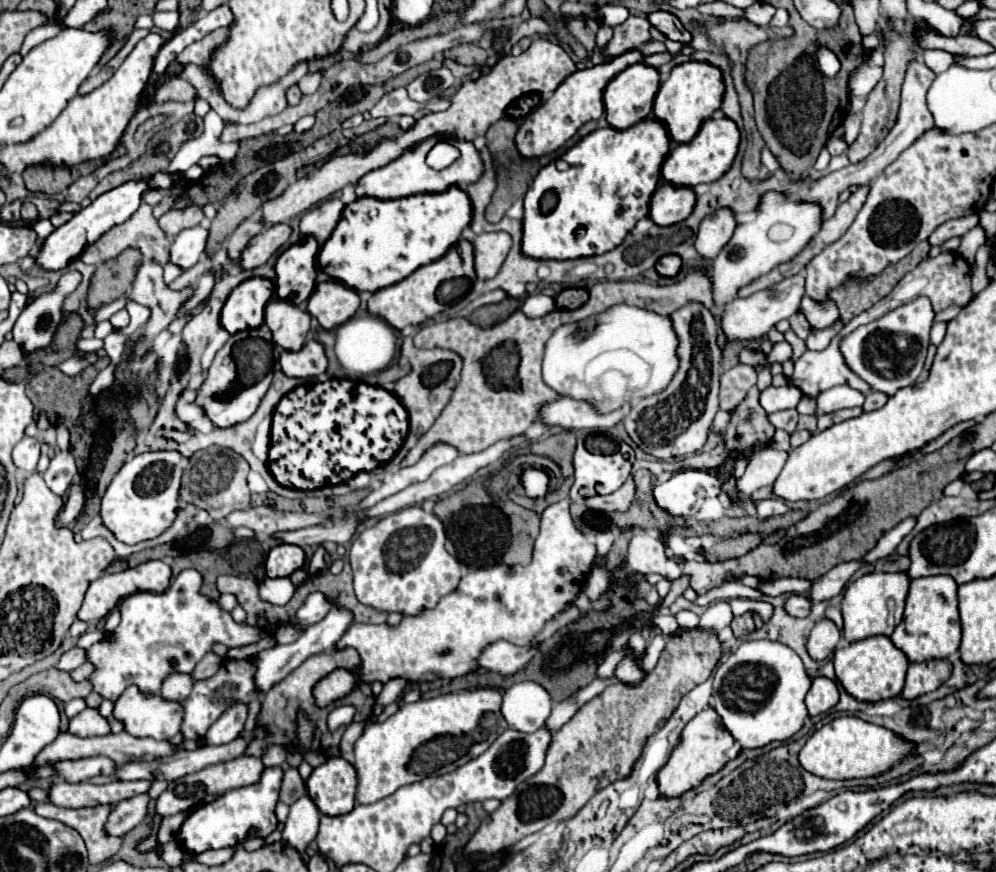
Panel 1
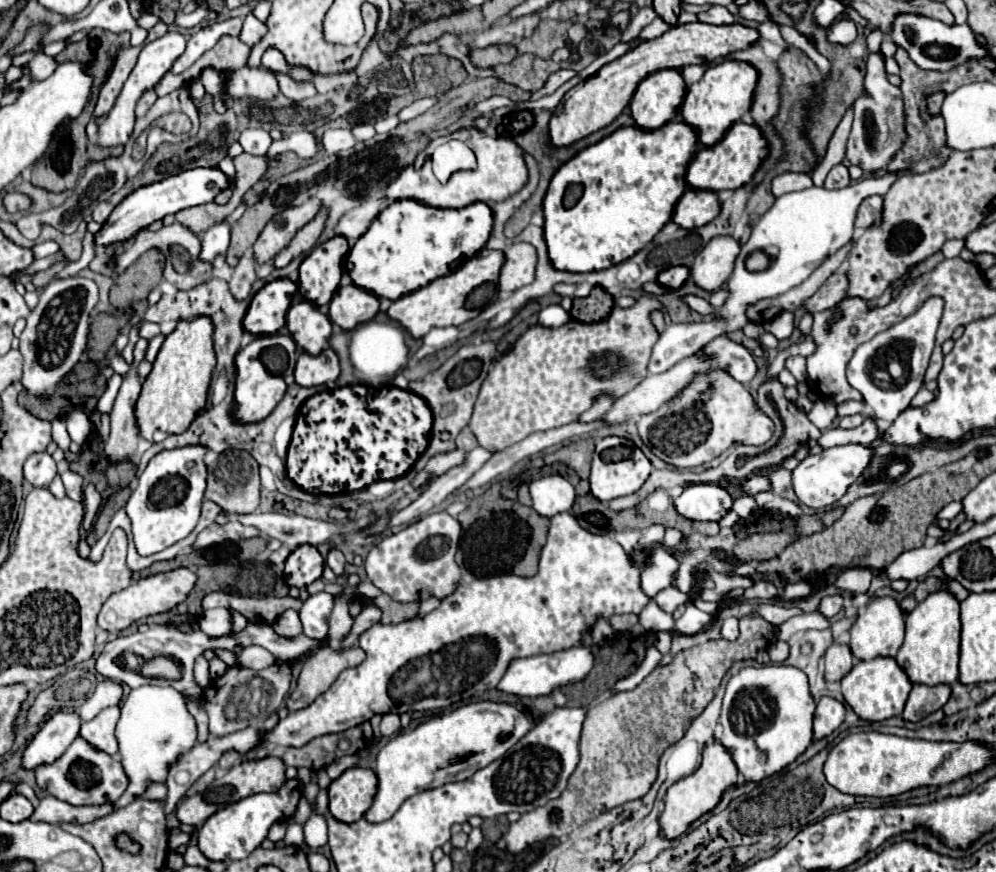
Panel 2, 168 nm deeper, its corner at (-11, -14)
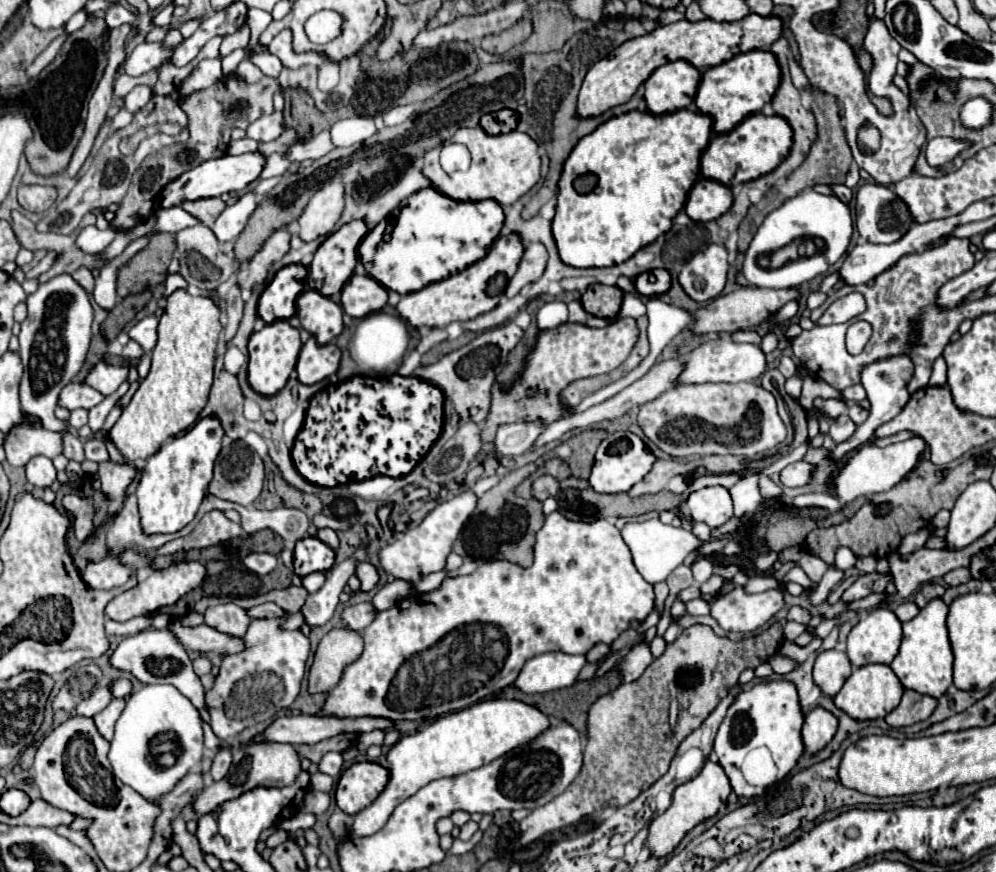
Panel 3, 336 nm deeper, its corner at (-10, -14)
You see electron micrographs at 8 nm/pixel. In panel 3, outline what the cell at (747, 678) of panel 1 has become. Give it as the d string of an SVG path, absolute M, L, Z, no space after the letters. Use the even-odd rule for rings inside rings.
M763 679L751 689L741 691L735 697L735 701L729 705L727 715L721 721L721 727L715 737L715 753L731 781L733 791L743 797L753 797L753 795L763 793L759 787L749 785L741 773L743 759L751 751L751 747L767 747L773 755L775 765L779 767L779 779L783 779L795 767L797 759L805 751L801 727L803 727L803 711L801 711L797 687L793 681L787 681L787 679L765 681Z

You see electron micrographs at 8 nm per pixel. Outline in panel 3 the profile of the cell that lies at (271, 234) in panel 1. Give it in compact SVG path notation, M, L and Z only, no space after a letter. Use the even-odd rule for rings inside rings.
M333 179L313 195L299 219L299 233L303 241L315 241L333 233L337 219L343 211L343 185L339 179Z

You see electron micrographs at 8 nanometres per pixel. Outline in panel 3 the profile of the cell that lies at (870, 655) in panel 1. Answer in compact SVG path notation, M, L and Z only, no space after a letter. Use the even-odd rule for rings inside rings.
M873 663L873 665L855 669L851 673L851 677L845 681L845 685L841 687L841 691L835 695L833 701L839 709L843 709L853 719L871 721L871 719L883 719L885 715L889 715L889 711L893 711L899 705L903 691L905 689L903 689L899 677L893 673L893 669L889 665Z

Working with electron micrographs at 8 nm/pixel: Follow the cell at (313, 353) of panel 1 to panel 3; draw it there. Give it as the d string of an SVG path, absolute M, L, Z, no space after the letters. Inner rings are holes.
M313 337L303 345L297 361L297 375L303 385L313 385L317 381L323 381L325 377L333 375L339 367L341 351L335 343L329 343L325 347L319 347Z

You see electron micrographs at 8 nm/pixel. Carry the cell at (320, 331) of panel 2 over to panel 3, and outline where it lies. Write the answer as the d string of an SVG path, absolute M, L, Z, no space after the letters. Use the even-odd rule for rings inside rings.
M309 289L297 299L297 317L301 329L317 339L317 345L331 343L343 331L341 305Z

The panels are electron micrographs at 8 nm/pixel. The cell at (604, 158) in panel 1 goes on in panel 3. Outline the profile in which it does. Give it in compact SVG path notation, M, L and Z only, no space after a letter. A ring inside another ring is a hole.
M681 109L665 115L631 111L609 119L609 123L597 127L593 135L585 135L585 139L573 147L557 183L559 191L555 207L557 213L553 219L553 239L561 261L581 269L619 265L633 257L641 247L653 243L659 235L667 233L673 217L685 205L687 193L699 177L699 157L709 145L711 133L713 127L707 115Z

